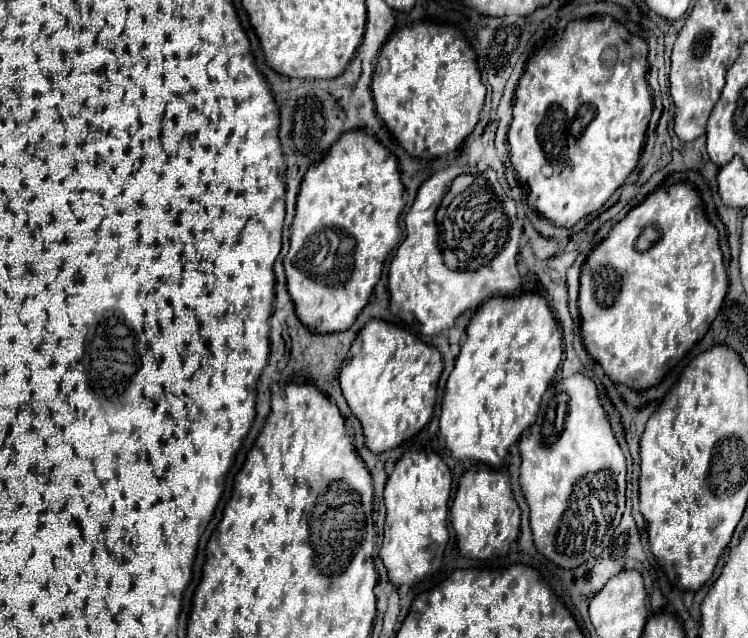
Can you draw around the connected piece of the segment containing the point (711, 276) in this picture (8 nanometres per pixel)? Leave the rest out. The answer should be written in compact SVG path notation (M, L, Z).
M677 182L667 190L655 190L651 192L639 206L635 206L621 222L617 222L609 236L591 252L591 256L587 258L585 266L581 268L581 290L579 290L579 316L581 316L581 336L583 336L583 344L587 348L587 352L591 354L591 358L601 364L601 368L605 370L605 374L615 382L615 384L625 384L629 388L633 388L635 392L641 390L649 390L653 386L657 386L663 376L669 372L671 366L675 366L709 330L711 322L715 320L725 292L727 292L727 272L723 268L723 254L719 250L719 242L717 242L717 230L715 226L707 220L705 212L703 212L703 204L701 198L697 194L697 190L689 184L689 182Z

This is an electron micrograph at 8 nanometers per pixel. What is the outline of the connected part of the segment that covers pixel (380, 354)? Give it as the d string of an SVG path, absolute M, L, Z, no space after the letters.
M369 320L361 334L357 334L353 346L349 348L349 354L341 366L339 374L339 384L343 390L343 396L353 410L355 418L361 422L365 444L371 452L387 452L415 436L417 432L423 430L423 426L431 420L433 416L433 406L435 406L435 388L437 380L441 376L443 362L441 354L437 348L427 346L407 330L383 322L383 320Z

